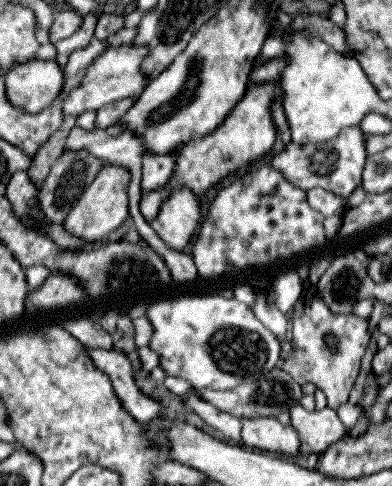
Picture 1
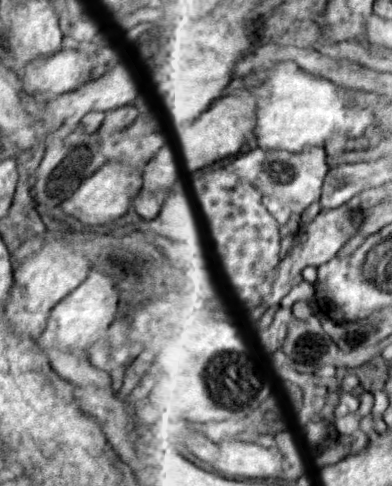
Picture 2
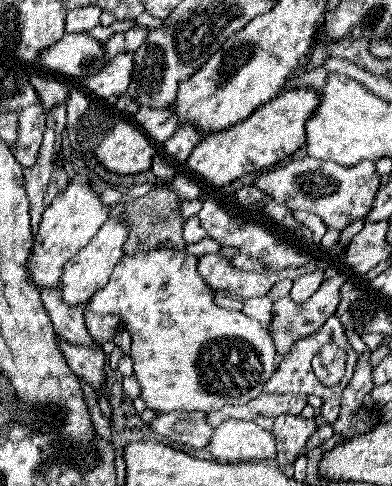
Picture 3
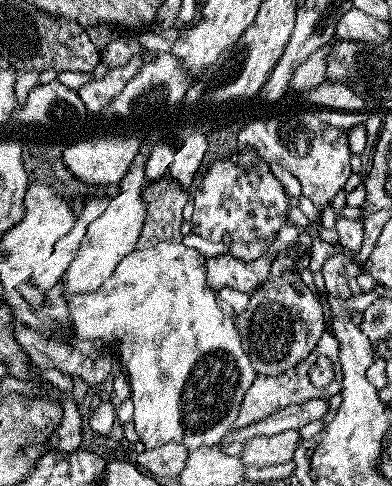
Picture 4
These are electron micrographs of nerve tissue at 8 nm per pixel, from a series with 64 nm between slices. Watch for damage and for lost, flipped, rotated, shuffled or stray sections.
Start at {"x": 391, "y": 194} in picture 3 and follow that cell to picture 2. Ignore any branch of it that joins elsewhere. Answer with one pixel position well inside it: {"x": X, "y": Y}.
{"x": 343, "y": 182}

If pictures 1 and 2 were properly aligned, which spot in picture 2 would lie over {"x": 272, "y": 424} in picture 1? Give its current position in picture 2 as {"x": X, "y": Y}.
{"x": 259, "y": 451}

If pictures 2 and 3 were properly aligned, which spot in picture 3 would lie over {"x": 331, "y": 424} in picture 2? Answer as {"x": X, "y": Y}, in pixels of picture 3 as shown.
{"x": 368, "y": 392}

